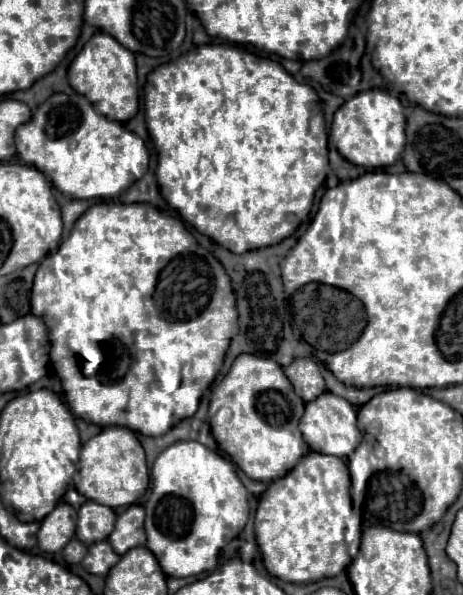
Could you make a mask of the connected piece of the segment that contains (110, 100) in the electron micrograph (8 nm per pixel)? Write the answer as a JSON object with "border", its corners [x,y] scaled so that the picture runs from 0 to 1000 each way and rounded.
{"border":[[[205,55],[175,89],[158,99],[149,109],[149,143],[184,160],[201,180],[231,200],[270,207],[283,197],[292,197],[300,183],[300,163],[296,163],[296,126],[292,126],[292,92],[279,89],[257,69],[235,62],[231,55]]]}

